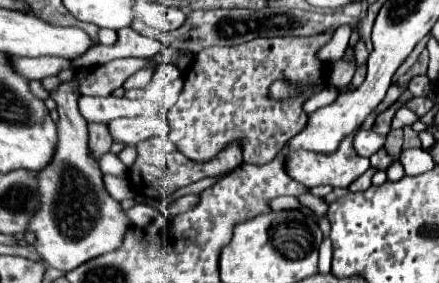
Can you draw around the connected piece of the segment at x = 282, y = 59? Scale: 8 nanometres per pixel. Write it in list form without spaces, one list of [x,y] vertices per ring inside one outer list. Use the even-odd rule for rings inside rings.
[[[325,31],[325,35],[311,35],[311,37],[257,37],[243,45],[233,47],[205,47],[205,51],[197,53],[191,61],[191,65],[183,71],[183,89],[178,100],[169,111],[168,121],[170,125],[169,140],[177,150],[185,153],[189,159],[211,159],[213,153],[217,155],[229,141],[243,139],[243,161],[245,163],[269,163],[277,151],[293,137],[297,135],[305,123],[307,113],[303,111],[303,103],[317,91],[317,85],[325,83],[325,63],[317,57],[319,49],[329,43],[333,37],[333,31]],[[273,81],[289,81],[289,83],[301,83],[303,93],[297,97],[289,97],[285,101],[277,101],[269,97],[269,85]]]

